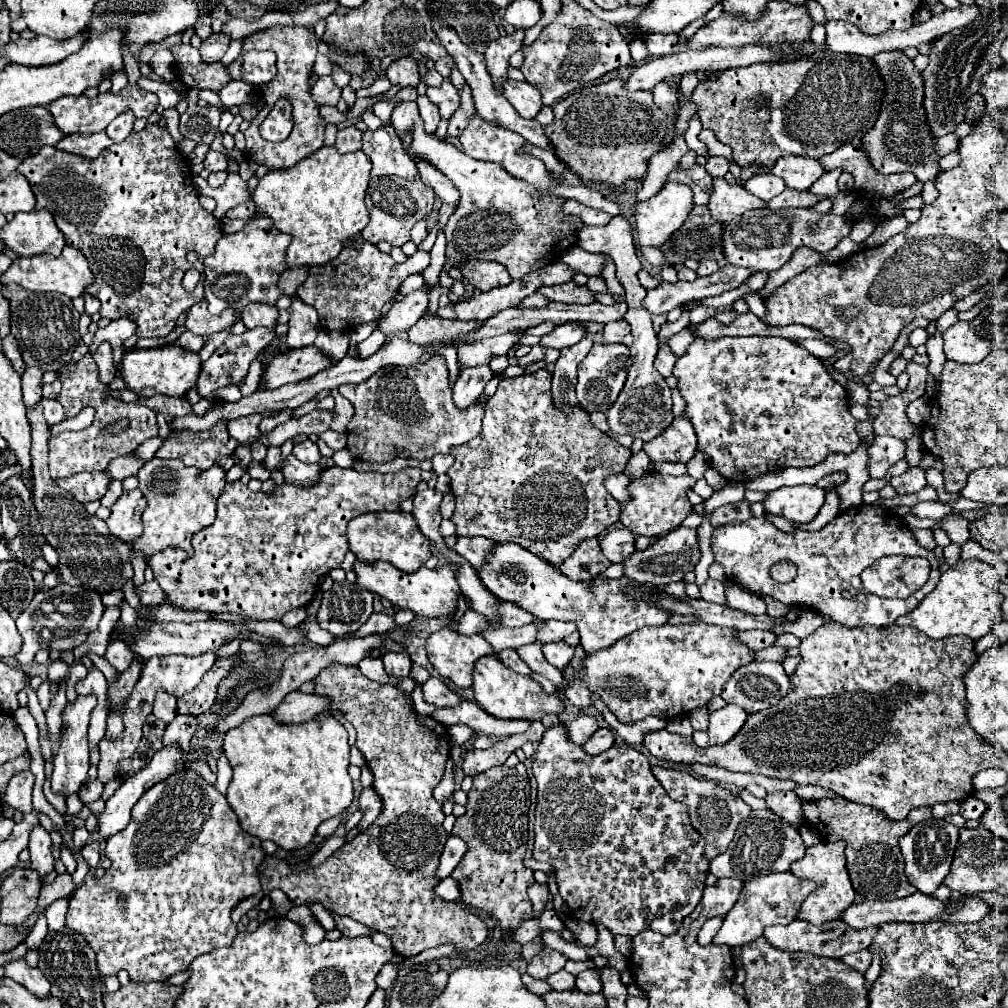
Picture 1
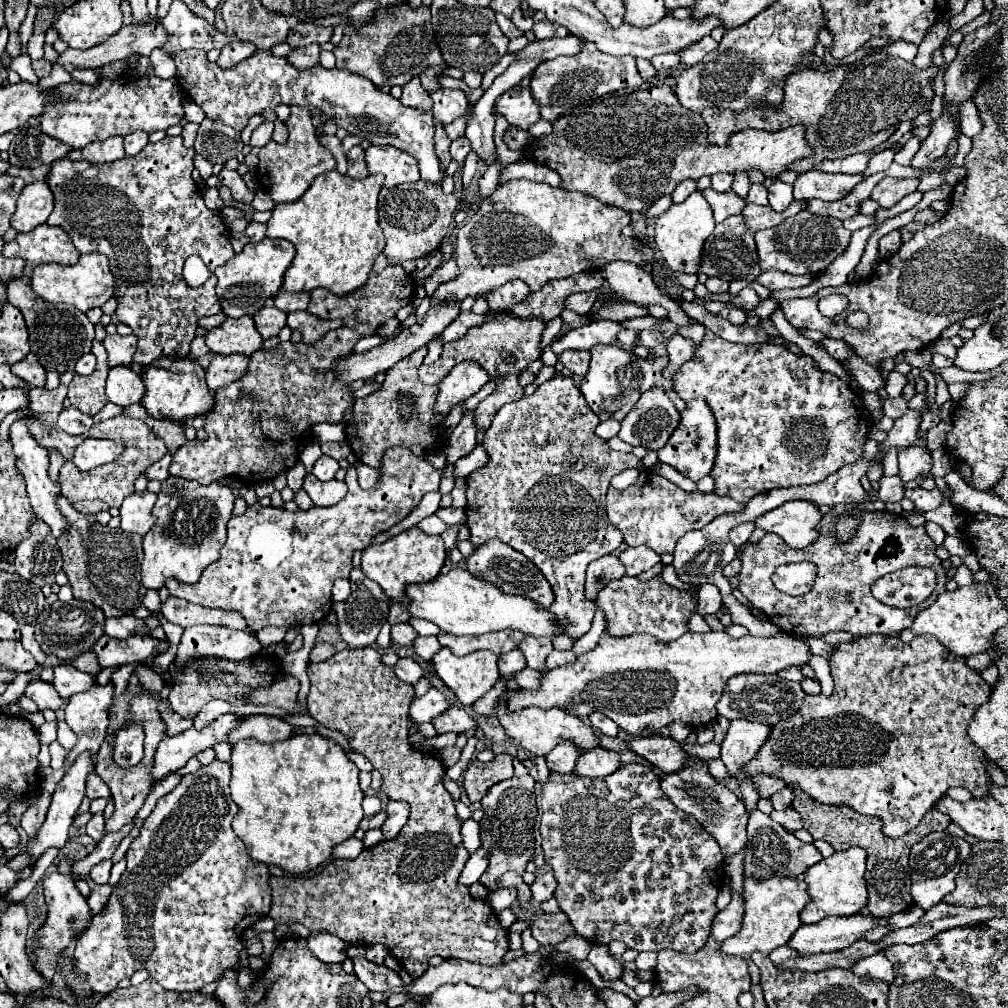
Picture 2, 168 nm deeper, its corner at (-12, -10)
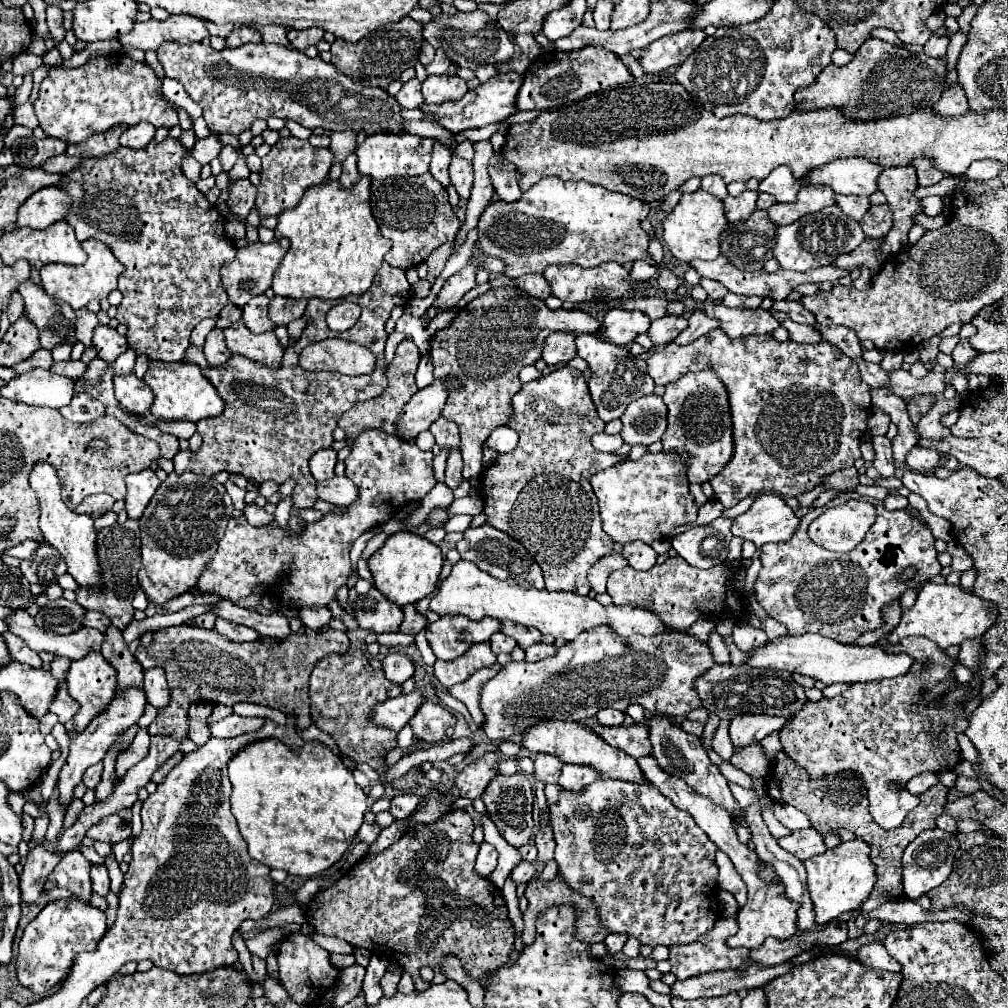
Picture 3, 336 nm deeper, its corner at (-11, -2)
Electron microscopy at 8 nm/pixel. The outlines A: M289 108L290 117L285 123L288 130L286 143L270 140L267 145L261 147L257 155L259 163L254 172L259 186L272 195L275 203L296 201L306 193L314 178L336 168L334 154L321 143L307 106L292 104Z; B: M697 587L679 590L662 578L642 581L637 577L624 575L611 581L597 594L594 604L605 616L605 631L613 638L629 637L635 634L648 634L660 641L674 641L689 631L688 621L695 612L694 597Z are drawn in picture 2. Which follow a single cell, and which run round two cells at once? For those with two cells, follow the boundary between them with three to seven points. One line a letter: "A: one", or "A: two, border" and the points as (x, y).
A: one
B: one

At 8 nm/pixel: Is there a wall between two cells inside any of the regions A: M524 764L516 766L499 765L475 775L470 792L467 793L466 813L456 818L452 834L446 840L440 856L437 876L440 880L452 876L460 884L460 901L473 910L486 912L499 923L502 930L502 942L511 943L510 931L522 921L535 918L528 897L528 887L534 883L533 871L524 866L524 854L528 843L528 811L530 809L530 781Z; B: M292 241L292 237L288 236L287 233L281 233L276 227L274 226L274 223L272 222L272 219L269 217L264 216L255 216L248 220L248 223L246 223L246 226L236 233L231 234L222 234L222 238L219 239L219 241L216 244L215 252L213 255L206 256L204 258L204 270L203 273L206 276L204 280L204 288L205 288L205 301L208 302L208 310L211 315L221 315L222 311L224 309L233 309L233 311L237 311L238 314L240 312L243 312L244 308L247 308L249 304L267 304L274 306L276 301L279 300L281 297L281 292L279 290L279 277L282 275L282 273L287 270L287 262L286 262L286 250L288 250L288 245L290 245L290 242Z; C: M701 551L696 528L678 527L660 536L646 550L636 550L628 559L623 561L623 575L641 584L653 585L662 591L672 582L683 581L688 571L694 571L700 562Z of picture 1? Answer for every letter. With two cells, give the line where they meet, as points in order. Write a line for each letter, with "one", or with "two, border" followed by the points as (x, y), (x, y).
A: two, border (451, 834), (458, 836), (467, 844), (464, 856), (452, 870), (451, 875)
B: one
C: one

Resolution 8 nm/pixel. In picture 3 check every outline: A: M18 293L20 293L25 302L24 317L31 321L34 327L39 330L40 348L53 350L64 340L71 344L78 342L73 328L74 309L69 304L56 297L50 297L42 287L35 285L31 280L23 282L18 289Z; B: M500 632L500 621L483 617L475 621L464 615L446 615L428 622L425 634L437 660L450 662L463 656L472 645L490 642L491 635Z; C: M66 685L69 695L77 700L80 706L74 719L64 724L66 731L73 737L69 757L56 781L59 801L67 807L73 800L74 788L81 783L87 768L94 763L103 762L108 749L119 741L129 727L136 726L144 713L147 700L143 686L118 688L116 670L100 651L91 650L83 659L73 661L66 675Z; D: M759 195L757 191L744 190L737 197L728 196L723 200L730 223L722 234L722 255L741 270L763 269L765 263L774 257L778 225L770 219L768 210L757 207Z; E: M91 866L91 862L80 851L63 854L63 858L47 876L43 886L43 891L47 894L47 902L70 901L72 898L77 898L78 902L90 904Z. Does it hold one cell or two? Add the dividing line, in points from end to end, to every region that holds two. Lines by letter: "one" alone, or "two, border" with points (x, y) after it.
A: one
B: one
C: two, border (118, 688), (106, 707), (82, 730), (77, 731), (72, 720)
D: two, border (758, 208), (744, 221), (730, 223)
E: one

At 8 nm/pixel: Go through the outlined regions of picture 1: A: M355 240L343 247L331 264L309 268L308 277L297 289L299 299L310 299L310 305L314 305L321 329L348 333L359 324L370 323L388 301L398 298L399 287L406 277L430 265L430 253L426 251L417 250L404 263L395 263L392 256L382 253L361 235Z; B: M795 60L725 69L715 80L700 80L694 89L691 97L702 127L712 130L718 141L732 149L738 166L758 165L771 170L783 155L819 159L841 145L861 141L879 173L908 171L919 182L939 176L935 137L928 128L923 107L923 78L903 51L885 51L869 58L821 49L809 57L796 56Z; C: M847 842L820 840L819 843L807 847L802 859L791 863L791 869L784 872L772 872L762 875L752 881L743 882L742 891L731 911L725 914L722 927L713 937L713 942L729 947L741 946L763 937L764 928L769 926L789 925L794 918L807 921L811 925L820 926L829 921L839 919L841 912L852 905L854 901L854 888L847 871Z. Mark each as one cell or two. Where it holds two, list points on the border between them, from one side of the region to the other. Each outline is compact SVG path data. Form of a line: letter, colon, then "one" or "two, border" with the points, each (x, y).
A: one
B: two, border (873, 58), (879, 75), (884, 81), (884, 95), (874, 124), (863, 135), (861, 140)
C: two, border (788, 870), (800, 878), (811, 880), (816, 886), (801, 901), (797, 909), (797, 917)

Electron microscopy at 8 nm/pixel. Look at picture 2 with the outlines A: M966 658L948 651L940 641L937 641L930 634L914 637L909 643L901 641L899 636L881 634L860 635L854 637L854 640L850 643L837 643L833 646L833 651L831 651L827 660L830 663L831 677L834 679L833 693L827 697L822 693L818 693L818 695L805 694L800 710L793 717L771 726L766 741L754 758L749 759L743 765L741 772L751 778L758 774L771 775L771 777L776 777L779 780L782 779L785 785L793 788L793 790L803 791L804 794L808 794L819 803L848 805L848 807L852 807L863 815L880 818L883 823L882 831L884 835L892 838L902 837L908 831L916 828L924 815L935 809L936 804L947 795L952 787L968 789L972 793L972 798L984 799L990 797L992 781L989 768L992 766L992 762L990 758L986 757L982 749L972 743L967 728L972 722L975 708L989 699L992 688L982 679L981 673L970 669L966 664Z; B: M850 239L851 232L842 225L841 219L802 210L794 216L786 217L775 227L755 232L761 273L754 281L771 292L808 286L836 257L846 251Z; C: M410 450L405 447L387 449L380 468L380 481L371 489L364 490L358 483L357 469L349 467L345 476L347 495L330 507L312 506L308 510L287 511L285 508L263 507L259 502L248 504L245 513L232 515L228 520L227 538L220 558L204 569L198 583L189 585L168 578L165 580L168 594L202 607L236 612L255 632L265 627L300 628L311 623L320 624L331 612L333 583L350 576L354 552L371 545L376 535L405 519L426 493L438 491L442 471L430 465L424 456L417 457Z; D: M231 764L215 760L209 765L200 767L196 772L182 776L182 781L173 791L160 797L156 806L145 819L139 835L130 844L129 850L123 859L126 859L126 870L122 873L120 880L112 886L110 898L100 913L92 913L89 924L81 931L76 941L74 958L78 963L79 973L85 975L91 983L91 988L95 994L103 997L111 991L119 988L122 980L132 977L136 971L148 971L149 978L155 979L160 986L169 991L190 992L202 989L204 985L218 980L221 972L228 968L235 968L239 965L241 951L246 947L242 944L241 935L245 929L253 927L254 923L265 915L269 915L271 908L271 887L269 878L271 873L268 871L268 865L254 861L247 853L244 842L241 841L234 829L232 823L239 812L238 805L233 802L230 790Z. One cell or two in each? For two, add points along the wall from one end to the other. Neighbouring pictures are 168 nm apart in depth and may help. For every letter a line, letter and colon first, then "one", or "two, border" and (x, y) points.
A: one
B: two, border (761, 272), (770, 269), (780, 270), (789, 274), (815, 273), (817, 275)
C: one
D: one

